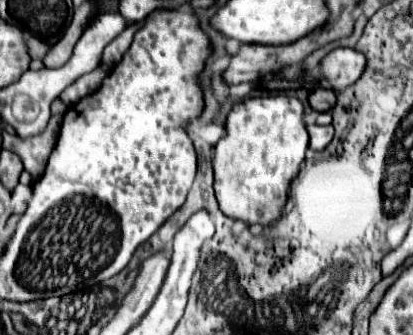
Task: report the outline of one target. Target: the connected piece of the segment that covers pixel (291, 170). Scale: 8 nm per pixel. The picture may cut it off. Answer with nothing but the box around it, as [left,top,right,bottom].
[214,94,308,224]

